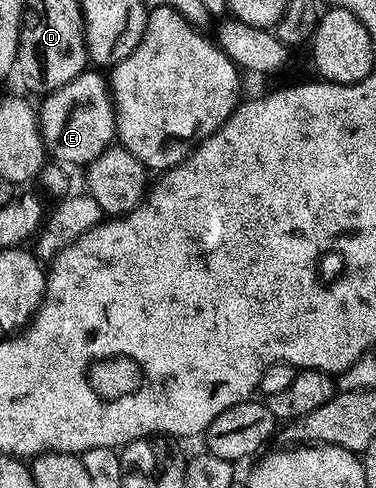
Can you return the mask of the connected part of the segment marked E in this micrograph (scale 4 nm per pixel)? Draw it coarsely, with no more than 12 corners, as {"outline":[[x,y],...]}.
{"outline":[[85,70],[43,97],[40,138],[57,165],[113,143],[110,88]]}

